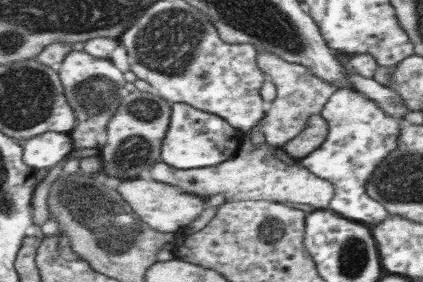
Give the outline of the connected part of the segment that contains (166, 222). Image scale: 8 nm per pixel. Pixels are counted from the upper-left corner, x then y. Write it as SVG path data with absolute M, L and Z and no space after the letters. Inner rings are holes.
M140 177L124 179L116 189L139 215L142 222L158 232L175 233L190 225L207 208L205 204L207 199L203 196L183 191L182 188L174 187L172 184L160 183L158 180L147 181ZM142 187L152 187L152 189L146 191Z

